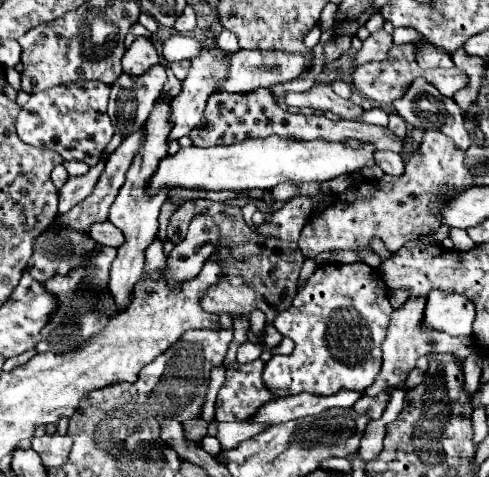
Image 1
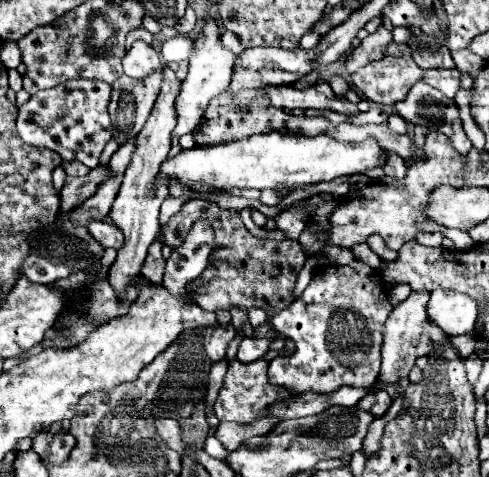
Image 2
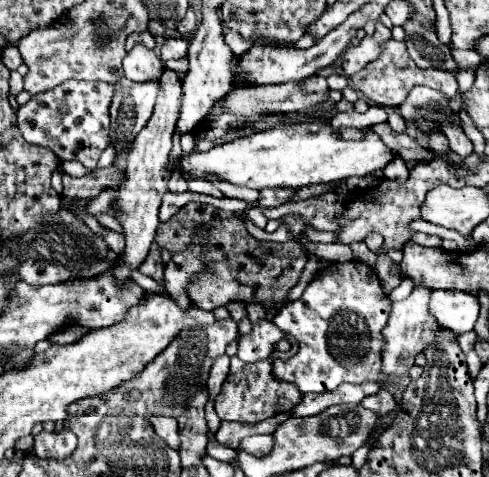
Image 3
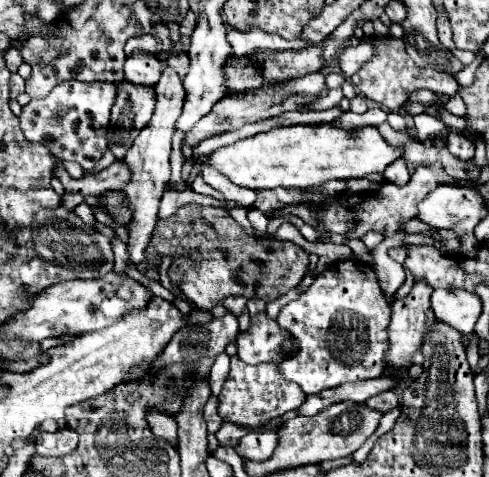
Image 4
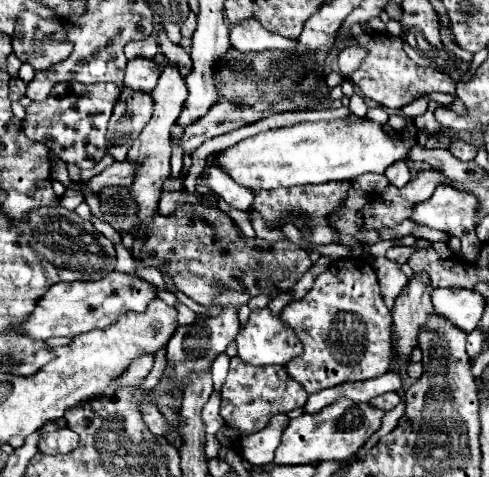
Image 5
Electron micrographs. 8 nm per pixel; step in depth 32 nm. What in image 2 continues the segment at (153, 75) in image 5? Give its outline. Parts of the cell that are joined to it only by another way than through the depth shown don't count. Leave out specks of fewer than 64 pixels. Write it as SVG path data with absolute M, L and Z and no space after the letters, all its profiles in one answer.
M136 40L134 46L122 58L122 66L126 76L140 80L150 72L162 68L162 62L160 62L160 54L150 44L146 44L144 40Z

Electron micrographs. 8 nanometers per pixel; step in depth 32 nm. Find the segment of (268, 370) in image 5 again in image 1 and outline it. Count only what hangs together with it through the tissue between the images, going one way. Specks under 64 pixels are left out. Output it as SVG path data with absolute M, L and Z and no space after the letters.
M254 360L250 364L232 364L226 370L226 382L218 392L215 403L215 419L218 422L245 422L260 404L272 398L266 392L260 372L264 368L262 360Z

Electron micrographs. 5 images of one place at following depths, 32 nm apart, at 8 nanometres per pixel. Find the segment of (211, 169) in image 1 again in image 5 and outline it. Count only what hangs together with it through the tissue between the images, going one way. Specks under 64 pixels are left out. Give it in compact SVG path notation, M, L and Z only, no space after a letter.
M302 122L290 128L274 128L264 134L240 140L238 144L216 152L214 164L236 184L252 190L322 184L330 180L356 180L368 172L384 174L390 164L406 158L408 148L418 138L418 130L416 126L406 126L400 134L402 140L394 142L382 132L380 124L374 122Z

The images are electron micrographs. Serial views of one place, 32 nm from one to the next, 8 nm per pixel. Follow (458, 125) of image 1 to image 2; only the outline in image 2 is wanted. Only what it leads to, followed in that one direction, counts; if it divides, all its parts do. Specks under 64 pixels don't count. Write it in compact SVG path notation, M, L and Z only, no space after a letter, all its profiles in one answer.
M418 80L410 88L408 96L402 102L394 104L394 110L412 126L444 132L452 140L452 146L460 152L468 152L472 148L472 142L462 128L454 100L440 94L424 80Z

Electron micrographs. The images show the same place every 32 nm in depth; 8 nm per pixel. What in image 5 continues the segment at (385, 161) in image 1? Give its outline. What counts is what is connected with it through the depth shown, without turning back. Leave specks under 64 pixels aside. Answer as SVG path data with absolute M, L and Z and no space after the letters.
M398 160L396 164L388 166L388 170L386 170L386 178L390 180L390 184L396 184L396 186L400 188L400 186L408 184L408 180L412 178L412 174L410 174L406 162L404 162L404 160Z

